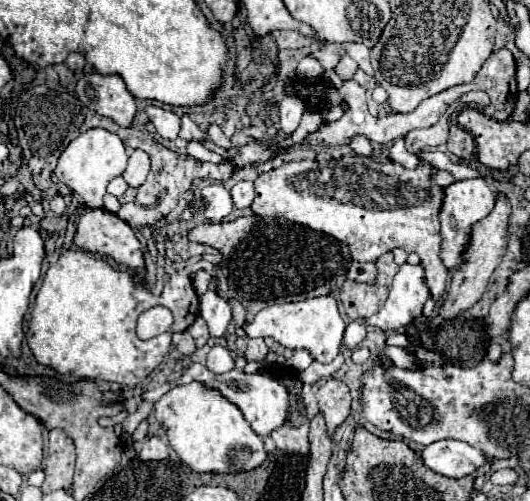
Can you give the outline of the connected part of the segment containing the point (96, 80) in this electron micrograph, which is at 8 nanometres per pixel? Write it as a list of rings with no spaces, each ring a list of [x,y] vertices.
[[[86,69],[76,83],[76,95],[88,109],[114,119],[122,127],[128,127],[134,119],[136,99],[120,75],[102,75]]]

